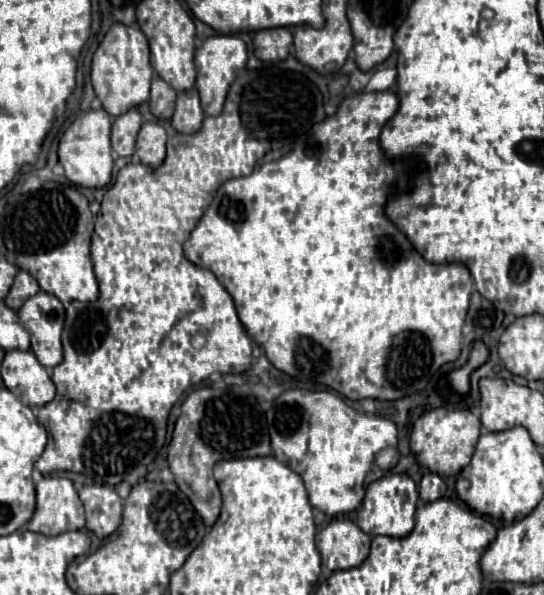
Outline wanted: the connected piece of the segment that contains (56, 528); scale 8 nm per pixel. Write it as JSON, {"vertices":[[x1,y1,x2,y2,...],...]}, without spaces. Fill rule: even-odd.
{"vertices":[[43,477,37,483,37,509,27,527,43,535,59,535,85,527,83,503,69,479]]}

